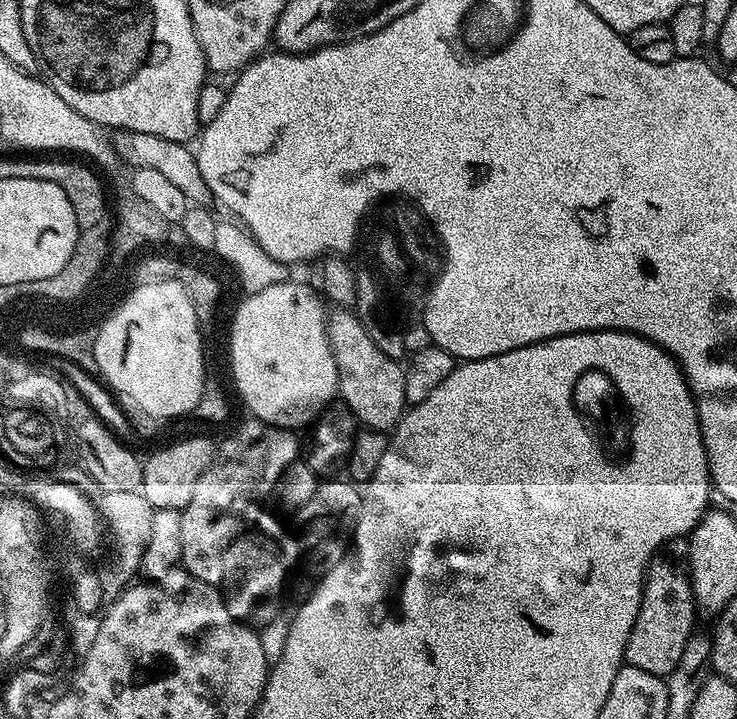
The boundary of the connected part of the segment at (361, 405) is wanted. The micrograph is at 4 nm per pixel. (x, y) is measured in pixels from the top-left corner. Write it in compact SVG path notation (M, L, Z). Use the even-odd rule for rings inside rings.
M336 310L328 316L328 341L334 354L334 362L338 370L339 399L352 411L353 416L365 429L373 432L388 432L395 429L396 423L403 418L406 411L406 386L404 385L404 368L401 361L386 358L378 346L374 346L374 338L364 328L364 323L352 310Z

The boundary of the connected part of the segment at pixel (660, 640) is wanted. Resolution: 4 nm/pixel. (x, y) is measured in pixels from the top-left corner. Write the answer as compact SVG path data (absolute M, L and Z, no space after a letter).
M676 542L659 549L649 560L648 571L644 574L638 618L634 618L634 630L630 630L630 638L624 647L624 664L629 668L646 670L646 674L667 678L674 666L678 666L686 642L694 635L692 626L696 622L696 611L685 545Z

